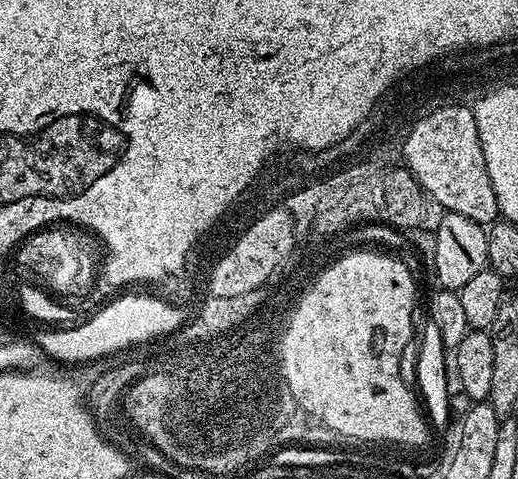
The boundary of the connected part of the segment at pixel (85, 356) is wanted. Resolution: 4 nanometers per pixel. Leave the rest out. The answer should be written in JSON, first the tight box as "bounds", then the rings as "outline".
{"bounds":[37,298,189,362],"outline":[[[126,298],[119,299],[112,307],[100,312],[97,320],[77,329],[77,332],[47,332],[41,335],[37,344],[48,359],[59,362],[91,362],[137,344],[157,338],[170,337],[179,330],[189,318],[186,309],[178,309],[155,300]]]}

